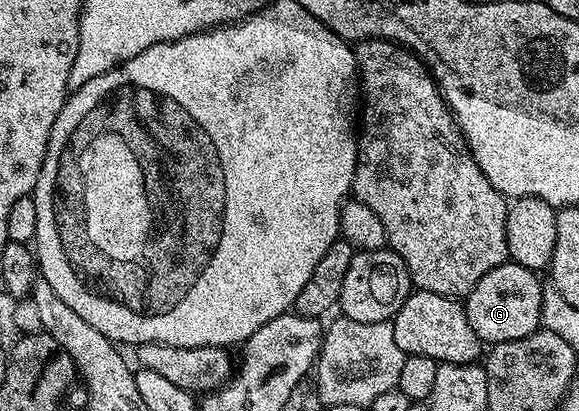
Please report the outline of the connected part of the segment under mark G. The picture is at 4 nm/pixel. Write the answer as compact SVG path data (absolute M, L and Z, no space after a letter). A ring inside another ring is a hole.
M510 261L491 269L491 273L487 273L487 277L483 277L479 285L464 296L467 321L471 321L471 329L475 329L482 344L519 341L519 337L527 337L541 327L545 291L537 279L540 279L538 272Z

